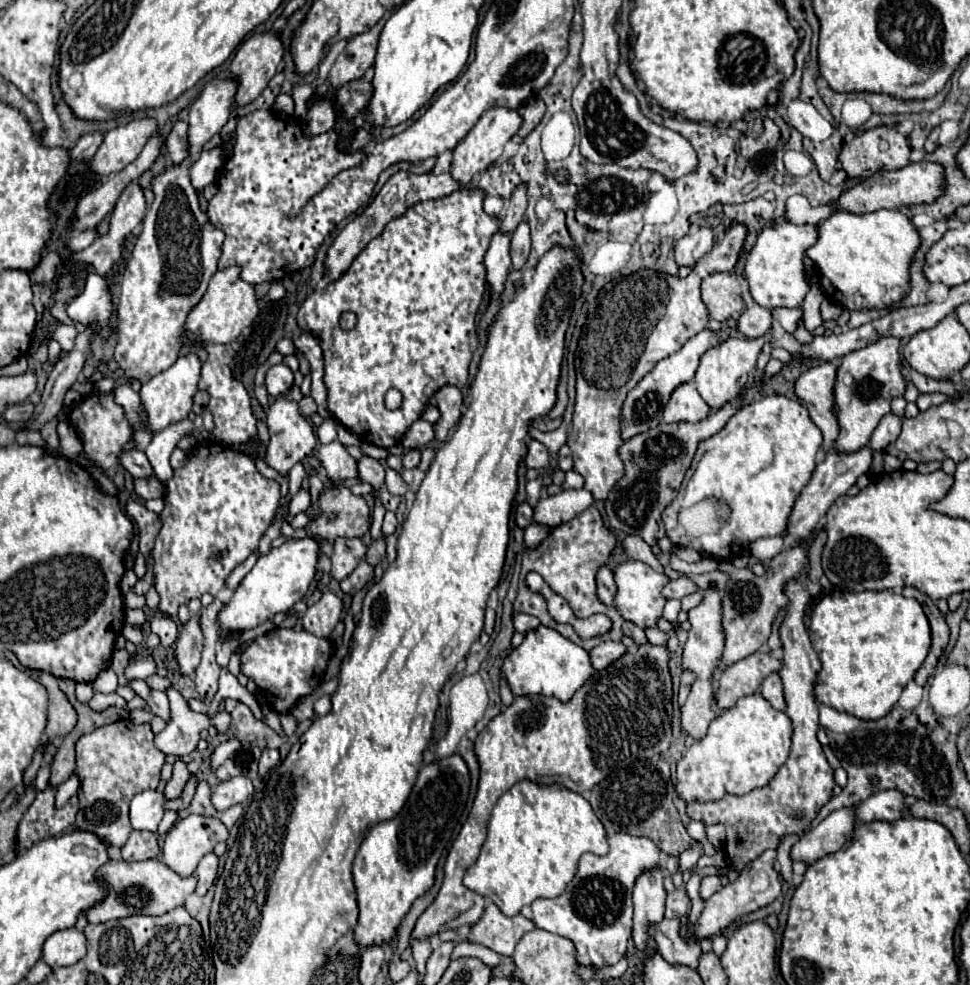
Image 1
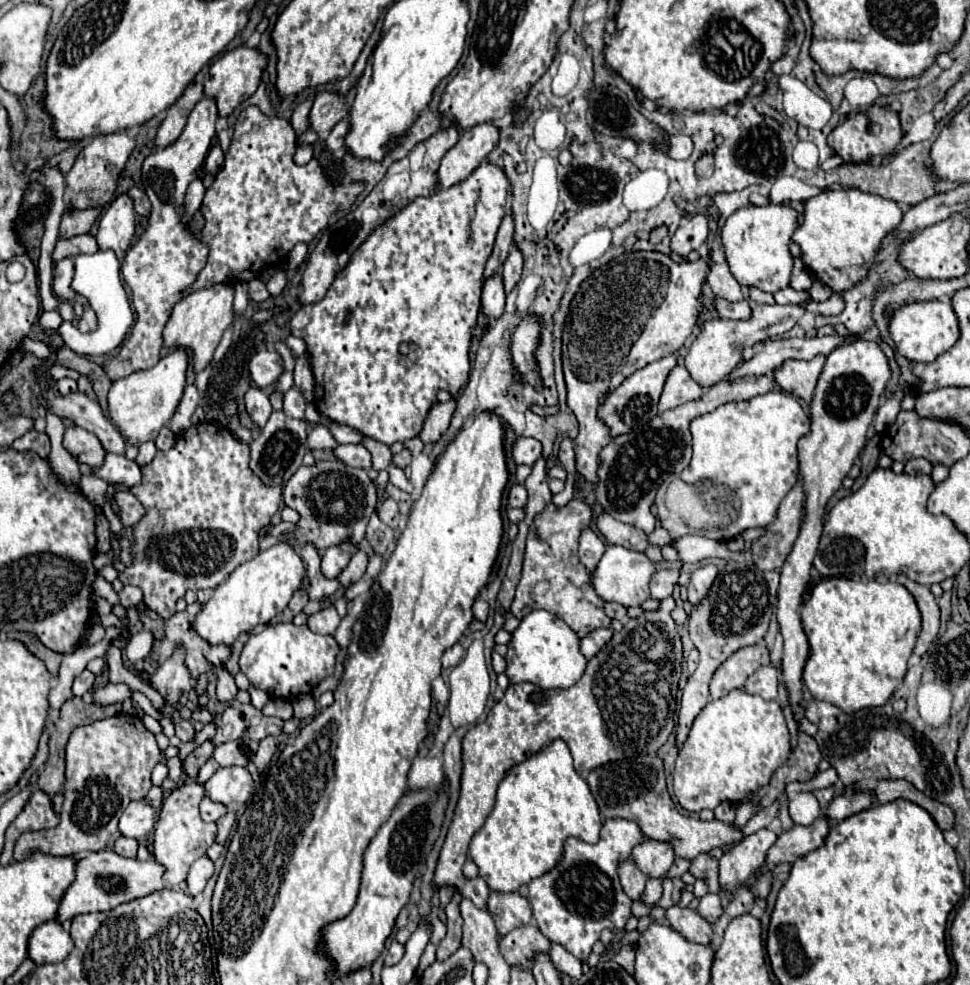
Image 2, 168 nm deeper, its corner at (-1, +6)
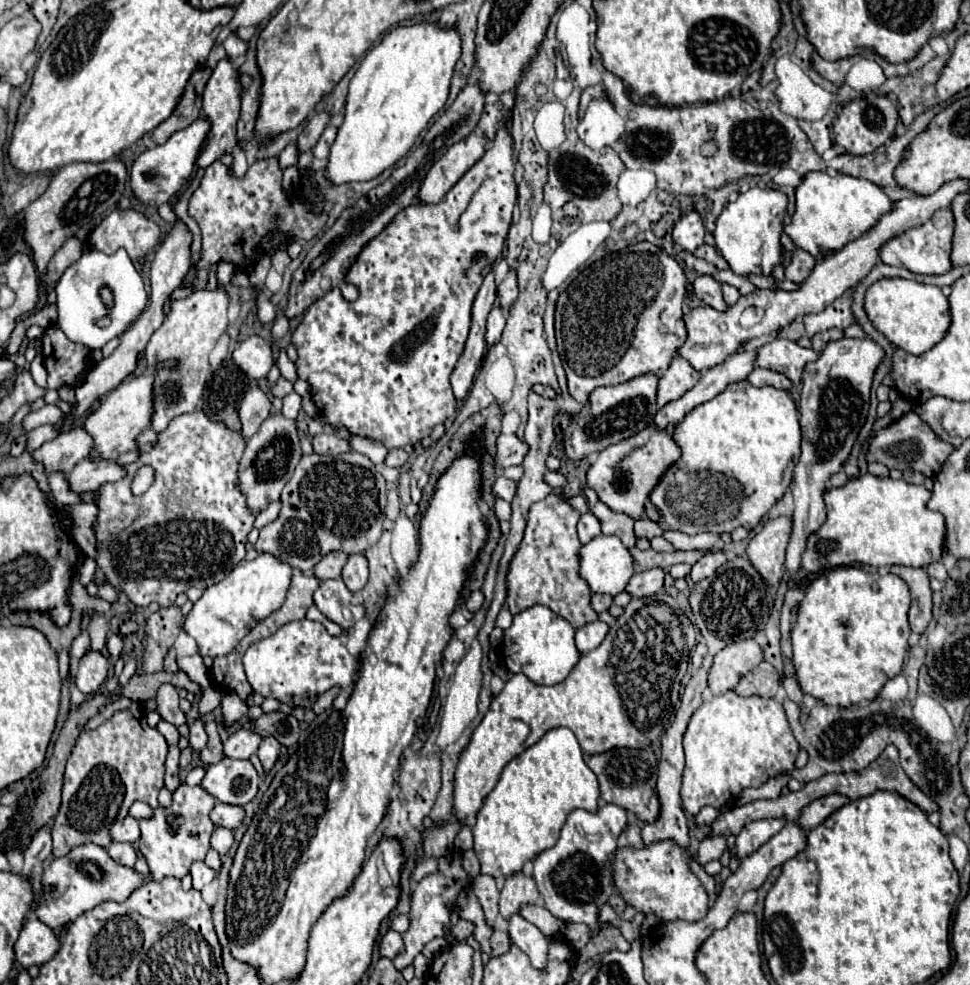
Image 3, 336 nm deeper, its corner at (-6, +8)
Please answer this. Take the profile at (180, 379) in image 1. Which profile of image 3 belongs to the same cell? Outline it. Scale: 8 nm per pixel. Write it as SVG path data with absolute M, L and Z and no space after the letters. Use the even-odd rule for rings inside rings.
M139 375L139 377L133 377L129 381L123 381L119 387L115 387L111 393L107 393L101 399L99 407L93 413L89 413L83 429L93 439L91 457L115 461L121 453L135 449L135 437L143 429L149 427L149 419L151 419L151 413L153 413L151 387L153 387L151 375Z

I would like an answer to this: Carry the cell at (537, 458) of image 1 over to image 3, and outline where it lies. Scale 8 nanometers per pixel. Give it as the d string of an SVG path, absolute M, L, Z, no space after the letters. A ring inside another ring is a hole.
M499 435L495 441L497 453L495 453L495 469L501 471L505 467L511 465L521 465L525 453L527 453L527 445L517 439L517 435Z

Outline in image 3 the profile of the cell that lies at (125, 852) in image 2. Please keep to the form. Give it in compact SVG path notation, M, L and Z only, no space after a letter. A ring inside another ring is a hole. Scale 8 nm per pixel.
M111 843L107 847L107 853L111 855L111 859L115 859L119 865L125 865L125 867L133 867L133 863L137 859L131 843Z

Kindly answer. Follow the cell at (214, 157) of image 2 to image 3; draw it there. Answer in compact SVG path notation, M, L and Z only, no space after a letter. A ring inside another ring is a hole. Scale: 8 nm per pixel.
M221 59L217 63L217 67L213 69L209 81L207 81L207 87L203 91L203 117L209 121L209 133L207 133L207 141L205 141L205 147L203 147L203 153L201 153L201 159L197 159L197 165L199 167L207 167L211 165L213 161L217 161L223 153L231 153L235 157L235 175L245 175L249 165L245 161L245 155L235 139L235 125L237 125L237 119L239 119L239 99L241 99L241 87L239 87L239 81L237 81L237 69L233 69L231 61L229 59Z

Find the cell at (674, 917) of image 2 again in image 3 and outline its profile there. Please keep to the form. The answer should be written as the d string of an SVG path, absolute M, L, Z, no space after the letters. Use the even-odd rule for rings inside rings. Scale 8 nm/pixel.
M673 839L651 843L641 849L621 847L613 855L613 883L617 887L617 895L643 915L649 915L651 911L663 921L699 921L707 915L709 899L705 887L691 871L689 861L691 857L687 851Z

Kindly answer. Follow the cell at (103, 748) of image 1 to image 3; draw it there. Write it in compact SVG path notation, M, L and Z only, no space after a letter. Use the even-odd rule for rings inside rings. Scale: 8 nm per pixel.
M137 701L117 711L97 729L83 731L65 767L63 803L51 829L53 855L61 857L83 843L107 847L111 843L109 825L123 821L133 801L143 801L155 809L157 795L163 787L165 755L165 737L147 725L145 711Z

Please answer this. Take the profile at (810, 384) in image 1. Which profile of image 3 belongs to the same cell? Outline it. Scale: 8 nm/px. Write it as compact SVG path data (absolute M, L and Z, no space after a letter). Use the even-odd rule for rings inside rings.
M773 339L757 351L755 367L765 367L787 375L795 385L801 383L801 373L807 361L815 361L819 355L813 349L803 349L789 339Z

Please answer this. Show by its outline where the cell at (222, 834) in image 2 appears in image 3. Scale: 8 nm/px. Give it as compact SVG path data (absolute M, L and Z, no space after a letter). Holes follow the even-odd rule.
M221 827L221 829L217 829L217 831L213 833L213 837L211 837L211 847L217 849L223 859L225 859L225 855L229 853L231 845L233 845L233 833L231 833L229 829L223 829L223 827Z

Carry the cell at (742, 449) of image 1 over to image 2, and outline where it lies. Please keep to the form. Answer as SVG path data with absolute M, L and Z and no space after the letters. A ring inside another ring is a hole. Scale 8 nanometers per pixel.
M770 391L748 401L720 405L714 413L696 417L690 423L690 431L694 455L688 469L682 473L682 481L712 481L710 487L714 489L710 491L714 501L710 509L718 509L720 513L724 505L724 517L710 517L710 523L706 523L704 529L692 529L680 515L672 513L660 497L660 505L656 505L658 517L670 537L706 535L710 539L728 541L746 529L770 525L778 513L782 497L786 497L800 477L798 441L810 433L810 415L802 405L790 393ZM716 483L728 489L716 489Z

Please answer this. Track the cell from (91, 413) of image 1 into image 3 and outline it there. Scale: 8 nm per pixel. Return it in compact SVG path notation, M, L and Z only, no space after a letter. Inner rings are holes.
M71 429L55 439L43 443L39 449L33 451L33 461L45 467L45 473L69 473L75 463L85 459L93 447L91 435L83 429Z

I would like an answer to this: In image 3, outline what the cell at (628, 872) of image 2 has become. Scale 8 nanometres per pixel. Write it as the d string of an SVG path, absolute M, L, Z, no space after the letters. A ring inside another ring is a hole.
M631 821L625 831L619 835L619 841L617 841L619 847L625 847L625 845L631 845L631 847L643 847L643 839L641 839L641 827Z

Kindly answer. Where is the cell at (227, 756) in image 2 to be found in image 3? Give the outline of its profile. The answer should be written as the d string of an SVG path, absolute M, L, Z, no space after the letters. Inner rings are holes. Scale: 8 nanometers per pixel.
M239 727L227 741L225 741L225 755L227 757L237 757L237 759L249 759L259 743L261 743L261 735L251 731L251 727Z

